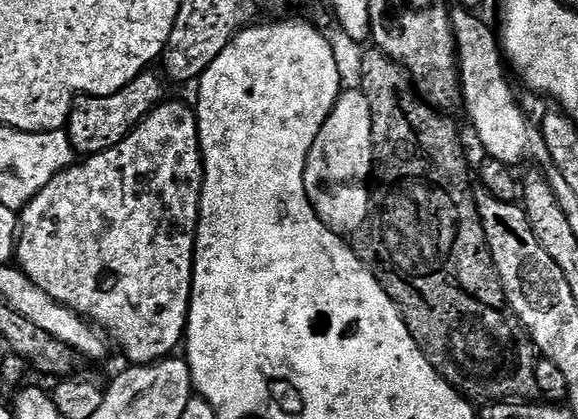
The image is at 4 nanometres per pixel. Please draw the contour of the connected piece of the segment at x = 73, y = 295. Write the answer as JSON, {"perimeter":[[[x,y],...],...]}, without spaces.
{"perimeter":[[[162,101],[132,132],[115,148],[107,148],[98,154],[90,154],[84,160],[69,166],[59,176],[47,184],[19,211],[19,229],[17,231],[16,265],[47,296],[59,304],[71,308],[76,314],[89,319],[90,322],[104,328],[110,339],[125,349],[130,363],[146,366],[149,362],[160,362],[174,353],[182,345],[185,337],[185,325],[189,322],[189,301],[193,287],[193,253],[197,243],[197,221],[201,211],[201,185],[205,179],[205,169],[201,163],[201,141],[197,127],[197,112],[192,105],[185,102]]]}

